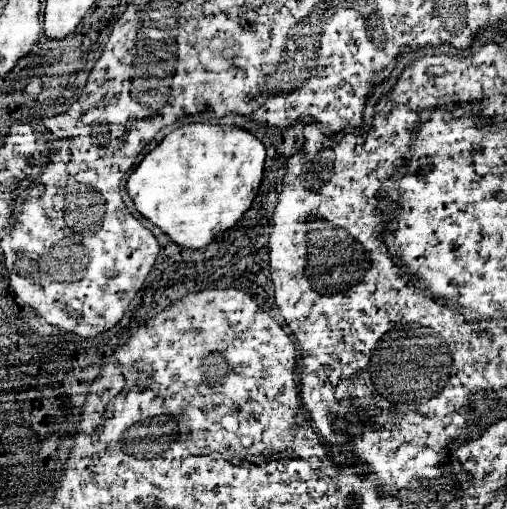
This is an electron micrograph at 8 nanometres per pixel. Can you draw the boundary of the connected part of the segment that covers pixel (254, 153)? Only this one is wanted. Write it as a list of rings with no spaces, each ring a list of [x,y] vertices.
[[[194,123],[166,135],[164,141],[152,149],[128,177],[126,191],[136,205],[136,211],[160,227],[176,245],[184,249],[202,249],[220,233],[232,229],[250,209],[262,183],[264,157],[264,145],[244,129]]]

